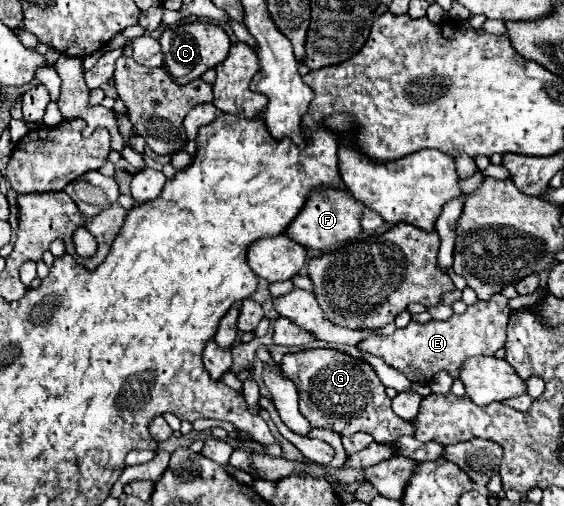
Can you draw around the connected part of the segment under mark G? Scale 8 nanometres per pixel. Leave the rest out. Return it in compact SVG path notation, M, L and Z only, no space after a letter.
M314 348L286 354L280 368L298 388L302 416L316 428L328 428L340 436L366 432L380 444L392 444L400 436L414 434L412 422L402 420L392 412L386 388L370 364L358 362L336 350Z

